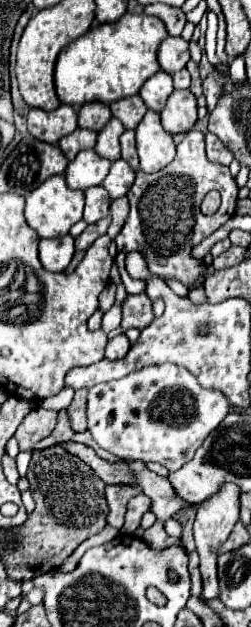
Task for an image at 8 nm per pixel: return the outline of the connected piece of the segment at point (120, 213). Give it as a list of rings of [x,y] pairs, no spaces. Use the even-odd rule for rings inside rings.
[[[127,197],[113,199],[113,201],[111,201],[111,217],[113,217],[113,221],[111,221],[109,231],[107,231],[107,235],[109,235],[111,239],[117,237],[117,233],[119,233],[119,229],[121,229],[121,225],[125,223],[127,215],[129,215],[129,201],[127,201]]]

